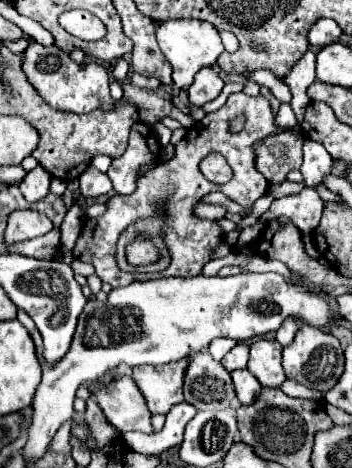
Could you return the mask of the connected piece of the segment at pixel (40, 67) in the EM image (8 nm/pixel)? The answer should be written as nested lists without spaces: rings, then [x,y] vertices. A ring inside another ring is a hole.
[[[30,42],[28,50],[24,52],[22,64],[28,80],[38,90],[38,94],[56,110],[72,112],[72,114],[88,114],[98,108],[112,108],[114,100],[108,90],[108,72],[98,62],[84,62],[76,64],[70,56],[60,50],[58,46],[40,46],[38,42]]]

